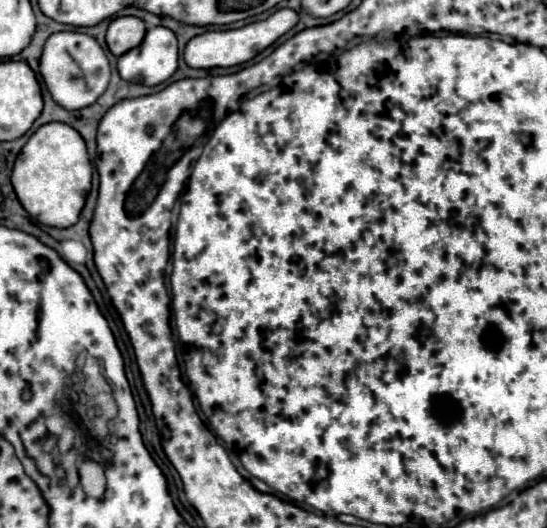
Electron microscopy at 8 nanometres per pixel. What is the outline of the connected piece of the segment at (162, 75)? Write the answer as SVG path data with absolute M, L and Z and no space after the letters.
M155 26L147 30L139 48L133 48L119 56L117 70L123 80L143 78L147 86L157 86L173 76L177 70L177 38L173 30L165 26Z

